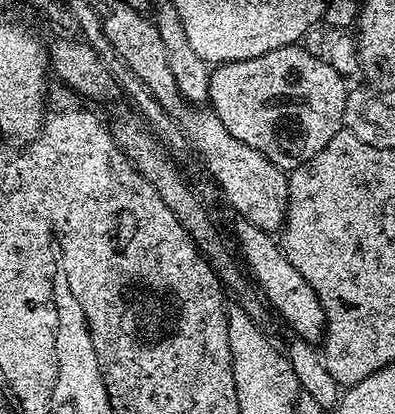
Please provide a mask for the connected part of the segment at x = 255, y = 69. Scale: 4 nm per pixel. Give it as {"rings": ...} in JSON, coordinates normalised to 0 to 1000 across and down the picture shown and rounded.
{"rings":[[[759,106],[706,114],[696,123],[676,123],[676,133],[656,133],[646,143],[587,147],[572,157],[547,159],[529,181],[529,239],[534,271],[544,275],[605,336],[605,345],[625,345],[625,355],[646,355],[709,408],[739,413],[752,408],[777,384],[808,374],[848,324],[868,312],[868,258],[878,249],[876,188],[838,162],[830,145],[800,138],[792,128],[762,118]]]}

